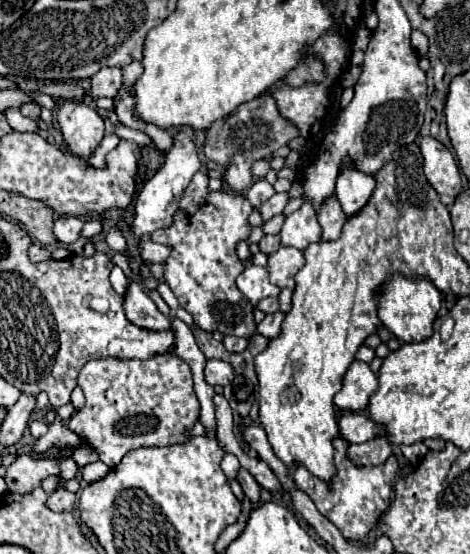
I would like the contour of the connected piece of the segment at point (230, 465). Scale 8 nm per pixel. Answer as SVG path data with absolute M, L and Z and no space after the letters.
M227 454L225 458L223 458L223 462L221 462L221 468L223 468L223 472L231 478L231 480L237 480L237 474L239 474L239 468L241 468L241 464L239 464L239 460L237 460L237 456L231 456L231 454Z

